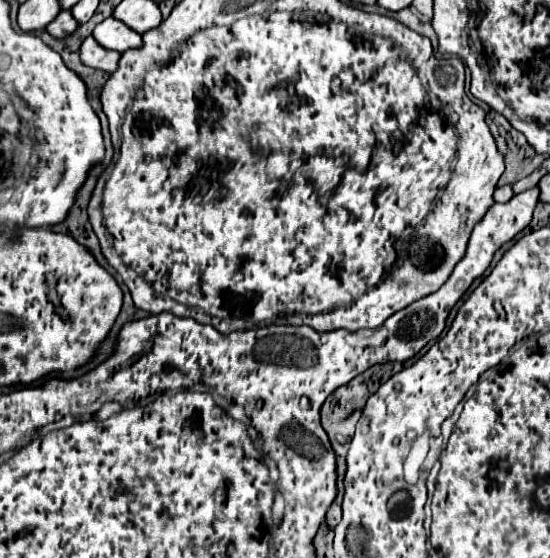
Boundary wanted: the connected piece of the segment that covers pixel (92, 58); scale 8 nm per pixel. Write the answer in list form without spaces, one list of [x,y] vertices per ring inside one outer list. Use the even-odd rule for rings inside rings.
[[[88,36],[88,38],[82,42],[80,58],[82,58],[82,62],[84,62],[86,66],[90,66],[90,68],[98,68],[98,70],[104,70],[104,72],[114,72],[114,70],[118,68],[120,54],[114,52],[114,50],[102,48],[92,36]]]

